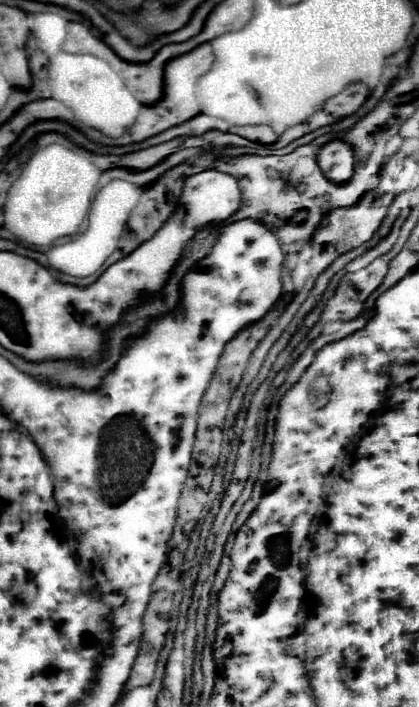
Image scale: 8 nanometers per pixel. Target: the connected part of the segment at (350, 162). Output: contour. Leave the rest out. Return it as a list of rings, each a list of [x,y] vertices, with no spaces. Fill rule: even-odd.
[[[330,141],[328,145],[324,145],[318,151],[318,167],[330,181],[336,181],[336,185],[350,181],[354,173],[354,159],[350,145],[344,141]]]

